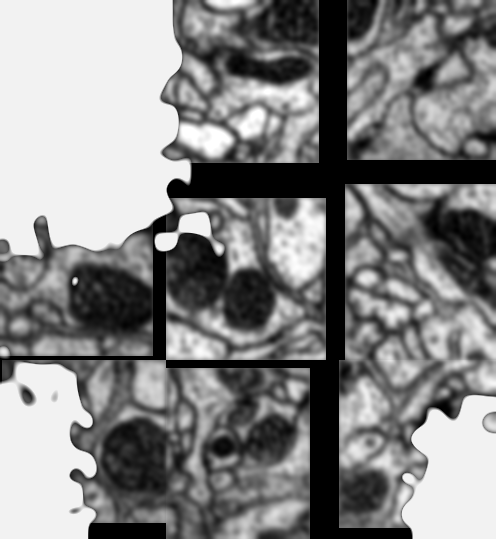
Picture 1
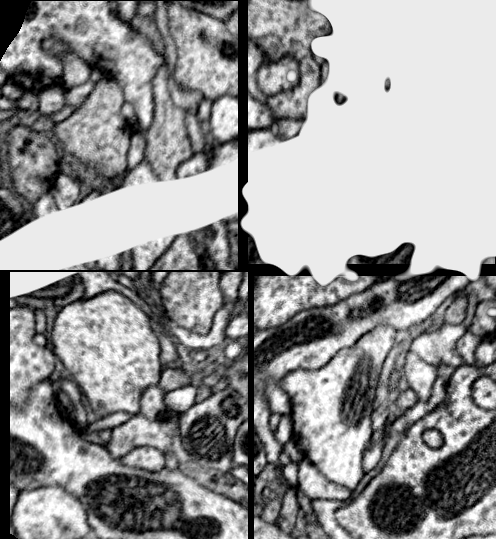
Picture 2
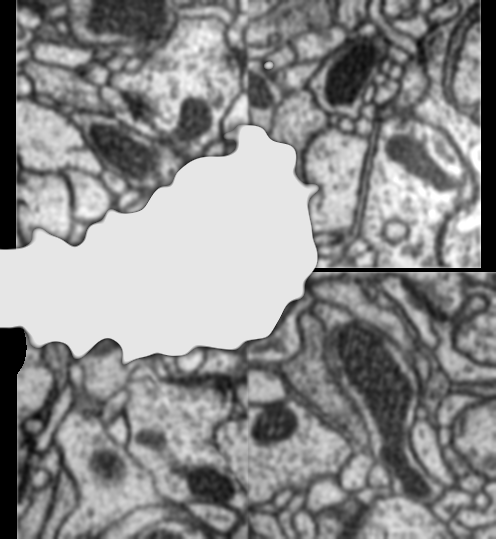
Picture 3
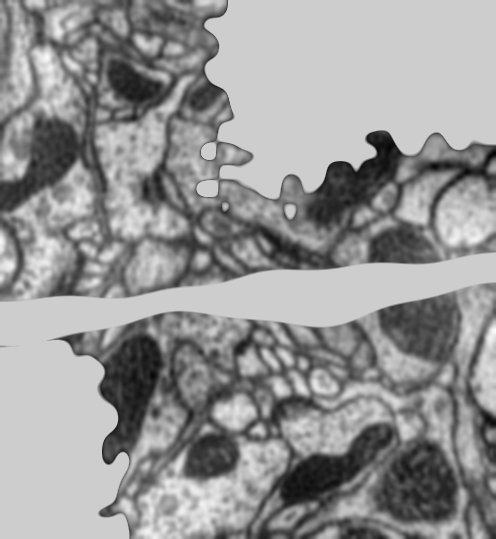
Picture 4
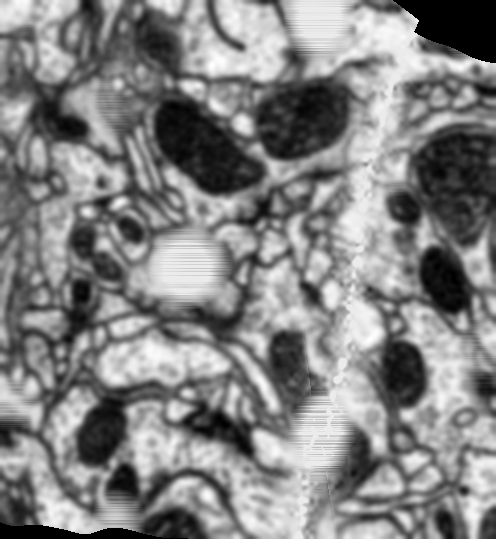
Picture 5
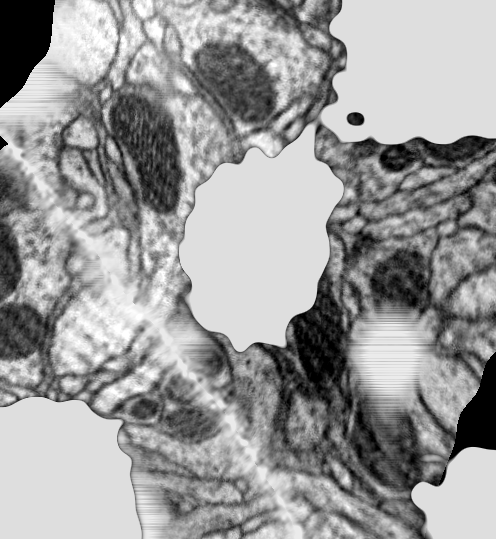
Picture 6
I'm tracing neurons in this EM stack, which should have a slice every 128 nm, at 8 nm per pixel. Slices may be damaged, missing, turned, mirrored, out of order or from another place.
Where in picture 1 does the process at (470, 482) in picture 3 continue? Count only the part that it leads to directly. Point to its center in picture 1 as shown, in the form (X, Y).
(211, 374)

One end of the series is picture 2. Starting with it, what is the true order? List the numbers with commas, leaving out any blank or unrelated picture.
2, 1, 6, 5, 4, 3

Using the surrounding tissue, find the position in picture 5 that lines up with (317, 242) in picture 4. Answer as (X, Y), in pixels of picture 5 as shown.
(247, 176)

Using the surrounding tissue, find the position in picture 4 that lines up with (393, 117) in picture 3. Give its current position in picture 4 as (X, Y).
(72, 107)

